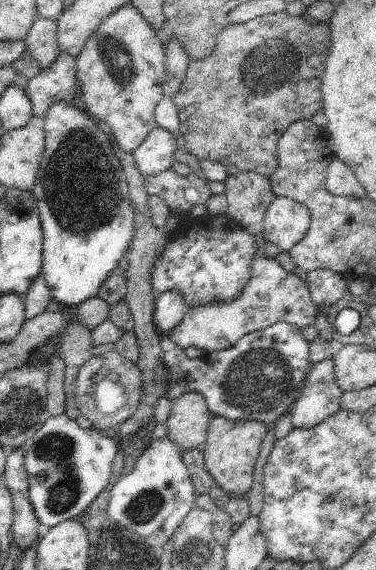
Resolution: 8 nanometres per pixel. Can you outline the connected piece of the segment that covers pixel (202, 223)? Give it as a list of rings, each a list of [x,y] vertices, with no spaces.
[[[206,212],[198,217],[185,218],[177,232],[164,244],[164,248],[162,248],[154,268],[152,268],[150,276],[154,298],[158,298],[164,292],[170,291],[180,292],[182,300],[190,308],[208,306],[210,302],[230,304],[250,284],[252,262],[259,255],[254,235],[248,232],[246,228],[238,226],[234,220],[230,220],[226,213],[222,214],[222,216],[214,216]]]

